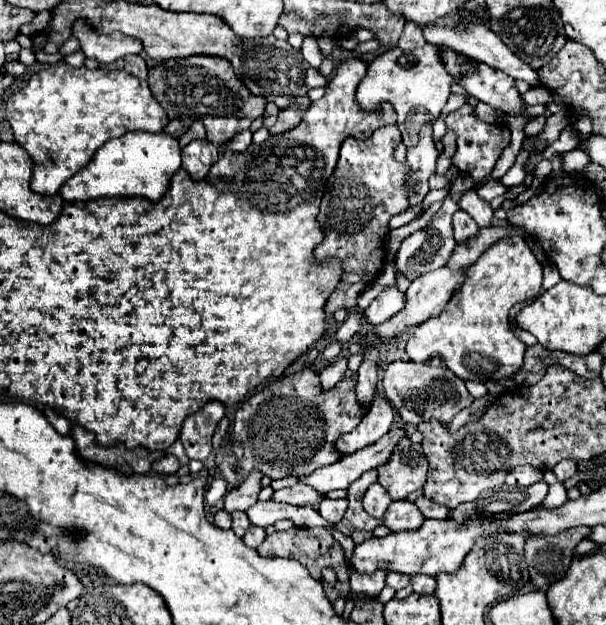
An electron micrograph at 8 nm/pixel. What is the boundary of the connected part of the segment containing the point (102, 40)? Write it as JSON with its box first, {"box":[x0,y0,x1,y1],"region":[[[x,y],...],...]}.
{"box":[75,23,143,63],"region":[[[75,23],[75,37],[81,41],[81,49],[89,59],[99,63],[111,63],[125,55],[139,55],[143,49],[141,39],[127,37],[123,33],[97,35],[87,23]]]}

